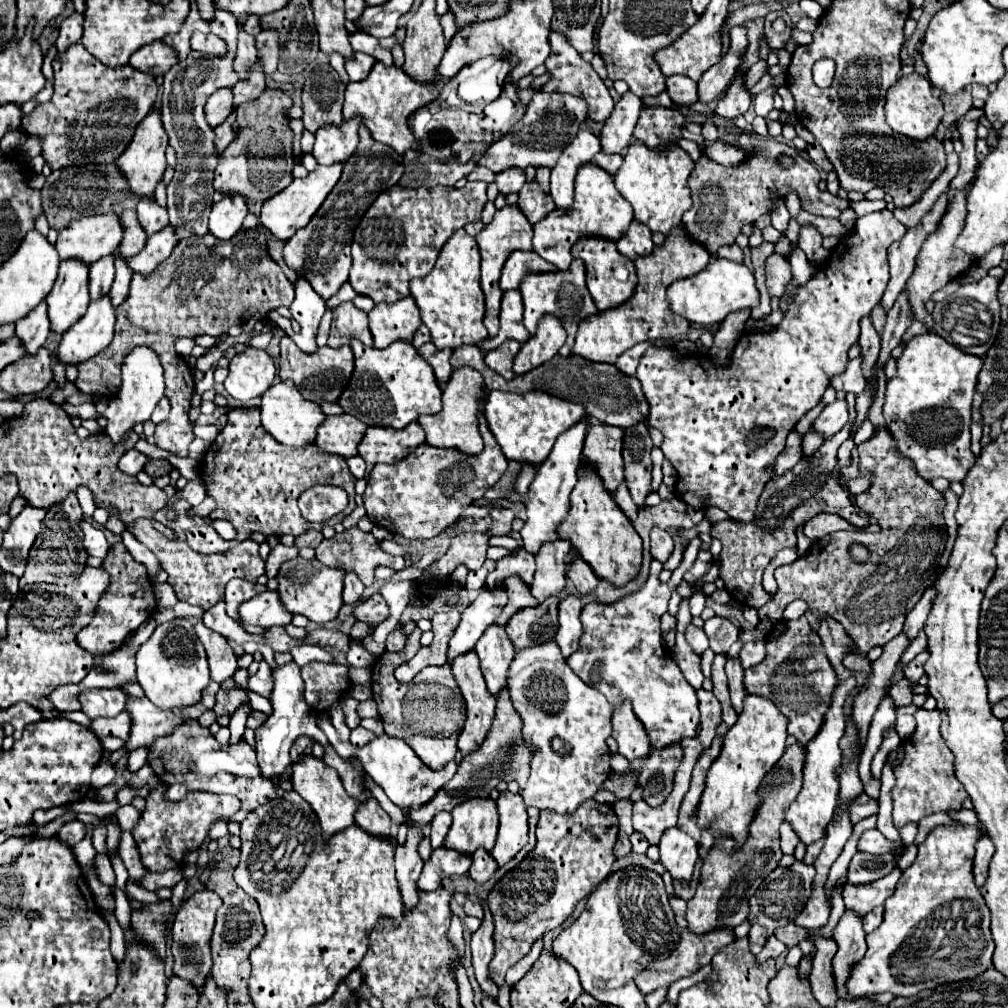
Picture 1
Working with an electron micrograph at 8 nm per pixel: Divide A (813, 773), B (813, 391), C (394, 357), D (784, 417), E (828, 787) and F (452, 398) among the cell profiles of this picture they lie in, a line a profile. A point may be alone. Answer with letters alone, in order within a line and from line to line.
A E
B D
C
F

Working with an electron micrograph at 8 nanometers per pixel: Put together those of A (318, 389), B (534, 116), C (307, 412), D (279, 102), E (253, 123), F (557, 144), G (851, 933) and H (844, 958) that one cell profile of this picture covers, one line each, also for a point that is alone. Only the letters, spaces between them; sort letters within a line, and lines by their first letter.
A
B F
C
D E
G H

